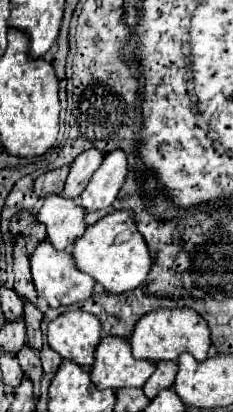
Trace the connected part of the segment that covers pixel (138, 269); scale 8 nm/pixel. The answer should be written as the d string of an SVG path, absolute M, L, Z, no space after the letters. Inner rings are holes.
M132 209L112 211L98 219L94 225L88 225L84 235L76 239L72 255L80 271L92 275L96 283L104 285L104 289L110 293L126 293L130 289L136 289L148 277L152 267L148 245L136 229L136 217Z

